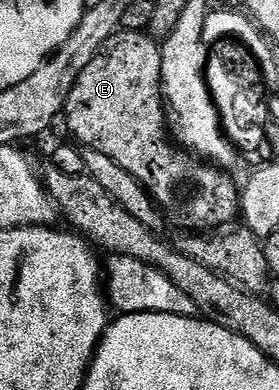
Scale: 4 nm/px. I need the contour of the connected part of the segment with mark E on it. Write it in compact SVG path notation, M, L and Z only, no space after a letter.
M123 29L117 31L96 54L94 61L82 69L74 89L70 89L63 118L68 119L68 127L76 134L75 142L81 148L93 147L98 149L98 153L106 153L106 157L118 161L130 177L137 179L148 190L153 203L164 212L169 224L177 223L188 233L207 233L217 227L235 224L240 215L241 188L238 183L228 176L227 170L193 157L170 138L161 50L161 44L151 34Z

